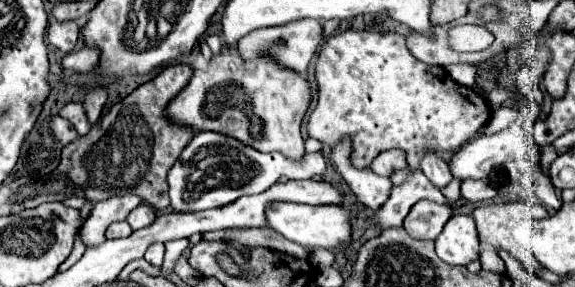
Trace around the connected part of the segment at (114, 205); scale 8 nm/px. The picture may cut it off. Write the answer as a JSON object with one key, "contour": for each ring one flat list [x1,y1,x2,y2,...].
{"contour":[[123,195,123,197,109,197,105,201,99,201,93,205,89,217,83,221,79,239,85,243,85,247,97,247,105,241,105,229,113,221,123,221,129,211,133,211,141,199,137,195]]}

